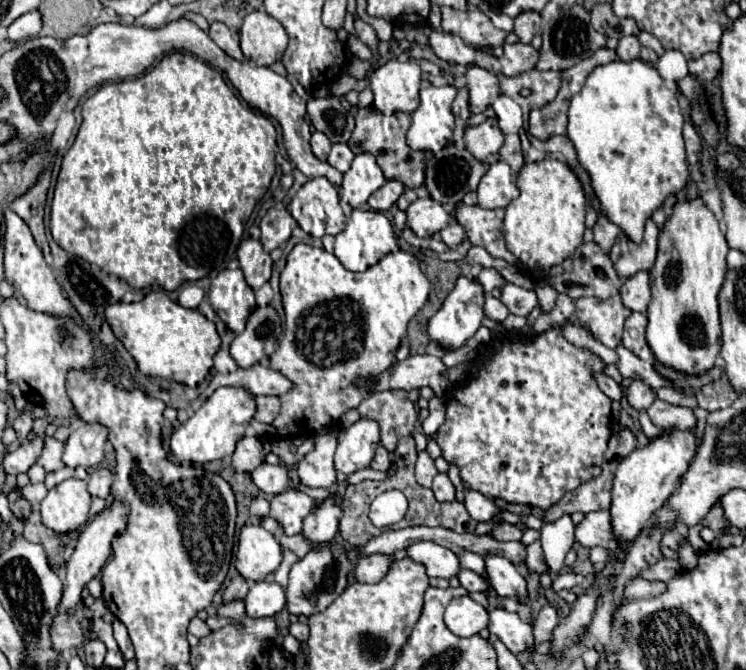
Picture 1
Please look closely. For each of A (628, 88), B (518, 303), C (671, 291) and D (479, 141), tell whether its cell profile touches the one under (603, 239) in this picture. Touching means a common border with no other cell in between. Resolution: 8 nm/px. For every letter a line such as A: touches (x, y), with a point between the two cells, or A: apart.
A: touches (612, 221)
B: apart
C: apart
D: apart

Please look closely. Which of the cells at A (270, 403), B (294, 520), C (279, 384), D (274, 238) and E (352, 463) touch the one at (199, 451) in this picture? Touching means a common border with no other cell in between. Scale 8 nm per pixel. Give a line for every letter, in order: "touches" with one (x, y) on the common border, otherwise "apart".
A: touches (256, 407)
B: apart
C: touches (230, 386)
D: apart
E: apart

